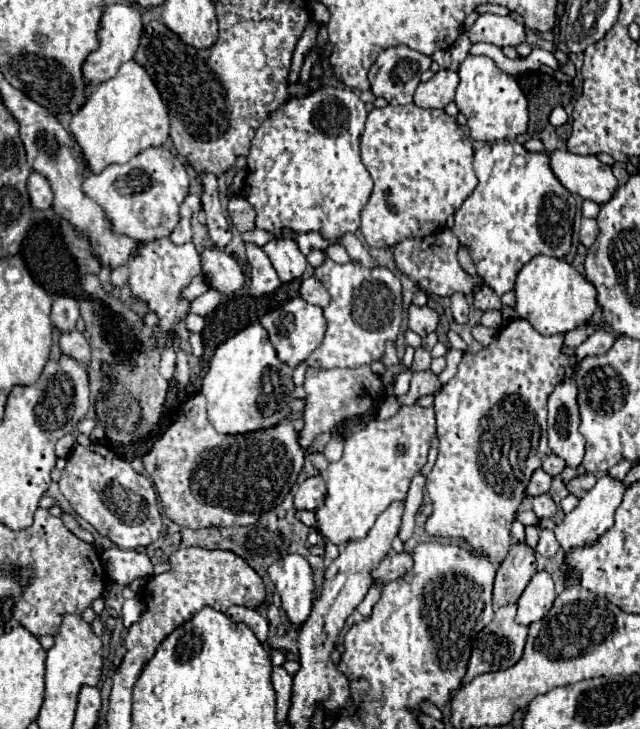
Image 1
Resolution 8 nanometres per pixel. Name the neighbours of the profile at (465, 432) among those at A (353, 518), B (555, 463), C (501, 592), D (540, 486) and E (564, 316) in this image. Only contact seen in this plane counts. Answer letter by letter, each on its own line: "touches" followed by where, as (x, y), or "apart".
A: touches (435, 419)
B: touches (543, 459)
C: touches (505, 555)
D: touches (529, 479)
E: touches (536, 329)

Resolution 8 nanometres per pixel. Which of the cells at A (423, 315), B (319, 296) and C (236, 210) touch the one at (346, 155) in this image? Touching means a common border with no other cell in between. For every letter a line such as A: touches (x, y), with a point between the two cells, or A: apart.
A: apart
B: apart
C: touches (254, 210)

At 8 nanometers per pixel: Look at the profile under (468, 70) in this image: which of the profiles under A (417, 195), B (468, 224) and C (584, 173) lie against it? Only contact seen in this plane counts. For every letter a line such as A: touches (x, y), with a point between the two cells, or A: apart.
A: touches (468, 136)
B: touches (501, 140)
C: apart

